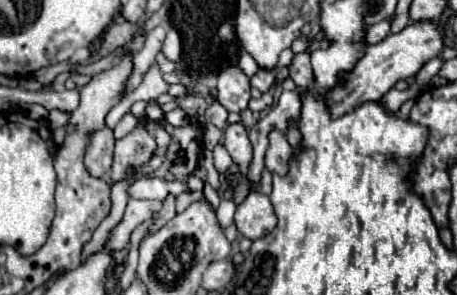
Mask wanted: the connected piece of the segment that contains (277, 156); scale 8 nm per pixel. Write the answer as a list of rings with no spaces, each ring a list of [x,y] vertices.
[[[271,129],[271,135],[269,135],[269,149],[265,153],[265,167],[271,171],[271,173],[277,173],[277,175],[285,175],[287,173],[287,159],[291,157],[291,145],[281,139],[277,141],[277,131]]]

